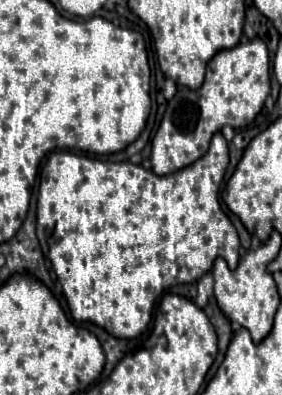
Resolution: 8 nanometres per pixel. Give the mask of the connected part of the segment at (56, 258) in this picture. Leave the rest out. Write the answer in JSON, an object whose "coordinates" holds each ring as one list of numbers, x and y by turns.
{"coordinates":[[217,133,213,137,211,147,205,157,201,157,193,165,189,165,177,173,165,175,165,177,157,177,153,171,145,171,143,167,133,165,133,163,103,163,103,161,89,159,85,155,75,155,75,153,67,153,67,151,57,151,57,153,49,155,49,159,41,171,41,185,39,185,39,199,37,199,37,223,39,223,41,231,47,233,47,245,49,245,47,257,53,265,53,271,57,273,57,279,63,285,63,293,65,293,69,311,75,321,89,321,93,325,99,325,109,335,113,335,117,339,133,339,133,337,139,337,141,333,147,331,155,301,165,293,165,289,175,287,179,283,199,281,205,273,211,271,213,261,217,257,223,257,229,263,229,269,237,267,237,263,239,263,239,237,237,237,237,231,231,225,229,217,223,213,223,209,219,205,219,187,223,183,227,163,229,163,229,151,227,151,227,141,223,139,221,133]]}

